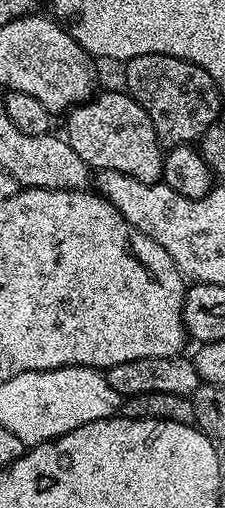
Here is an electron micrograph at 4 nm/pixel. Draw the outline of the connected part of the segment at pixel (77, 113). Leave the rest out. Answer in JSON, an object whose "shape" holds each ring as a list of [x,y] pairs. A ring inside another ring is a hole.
{"shape":[[[97,92],[83,105],[68,110],[68,122],[63,130],[66,140],[70,147],[74,147],[78,159],[87,163],[89,170],[122,171],[142,183],[155,185],[164,176],[164,153],[154,123],[150,123],[150,115],[138,107],[133,97],[129,97],[127,92],[119,92]]]}

